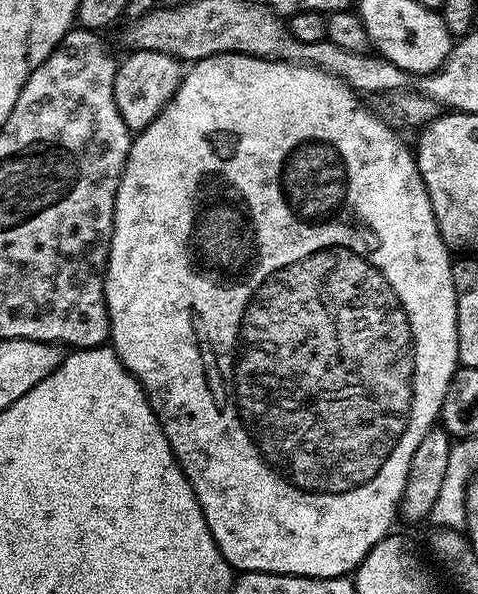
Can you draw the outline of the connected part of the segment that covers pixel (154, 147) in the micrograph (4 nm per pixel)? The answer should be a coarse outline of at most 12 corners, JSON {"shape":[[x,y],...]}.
{"shape":[[219,54],[108,337],[233,571],[351,575],[460,360],[403,137]]}

